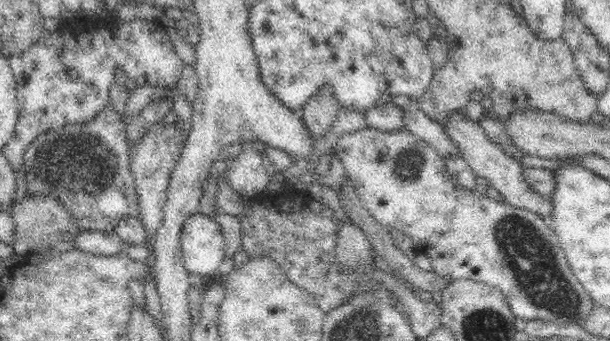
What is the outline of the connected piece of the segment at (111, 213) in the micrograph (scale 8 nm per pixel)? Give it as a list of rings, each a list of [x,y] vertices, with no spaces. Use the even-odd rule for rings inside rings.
[[[112,107],[103,109],[97,118],[85,124],[65,127],[59,132],[41,135],[26,151],[23,171],[26,176],[27,196],[53,197],[62,203],[71,219],[84,231],[110,233],[126,217],[138,214],[134,178],[131,172],[129,141],[126,137],[126,124]]]

